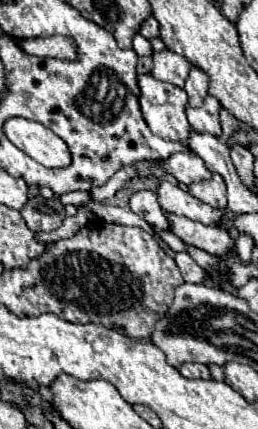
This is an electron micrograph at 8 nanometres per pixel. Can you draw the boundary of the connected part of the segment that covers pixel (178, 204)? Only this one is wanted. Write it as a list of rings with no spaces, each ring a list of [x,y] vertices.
[[[168,181],[158,183],[156,197],[158,197],[158,203],[162,205],[162,209],[176,213],[176,215],[184,215],[194,221],[200,221],[204,225],[216,225],[222,215],[220,209],[206,207],[204,203],[194,199],[190,193],[182,191],[178,185],[172,185]]]

